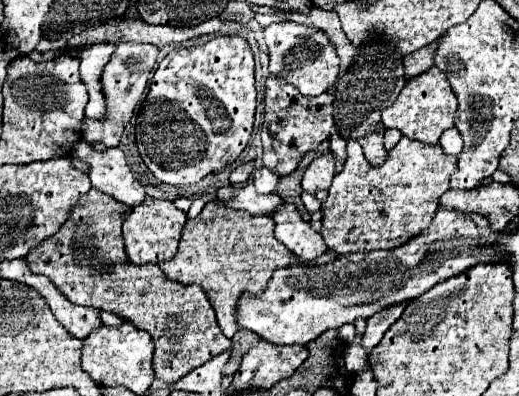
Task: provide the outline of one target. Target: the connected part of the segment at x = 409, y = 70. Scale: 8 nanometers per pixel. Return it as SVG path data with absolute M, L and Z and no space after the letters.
M436 42L430 44L430 46L424 46L422 50L416 50L414 54L408 54L408 56L404 58L406 78L412 78L412 76L416 76L416 74L422 74L422 72L426 72L428 68L434 66L434 62L432 62L434 48L436 48Z

